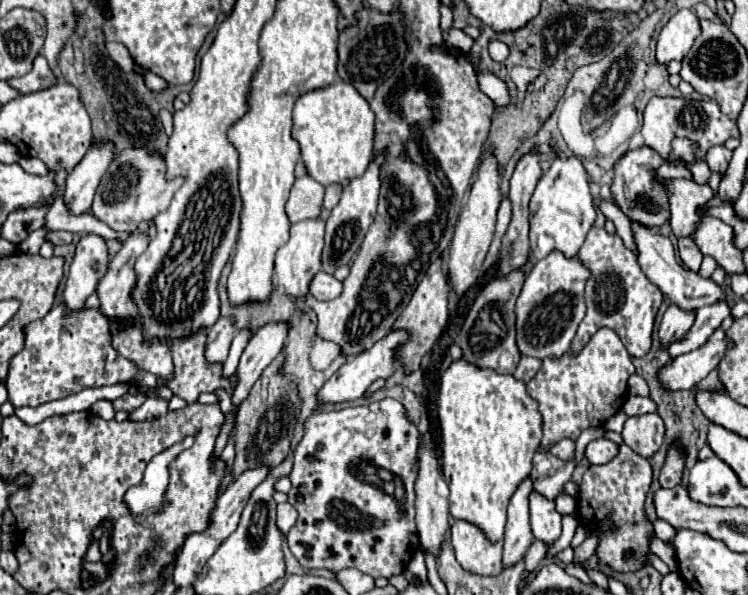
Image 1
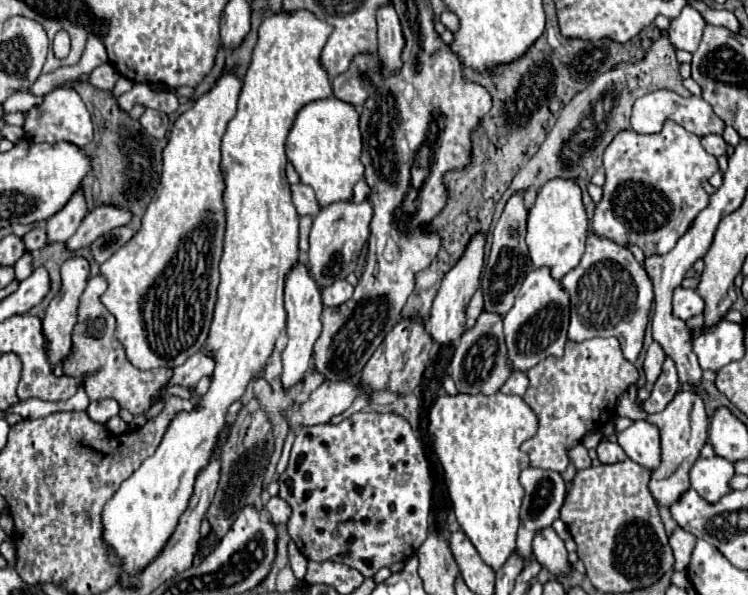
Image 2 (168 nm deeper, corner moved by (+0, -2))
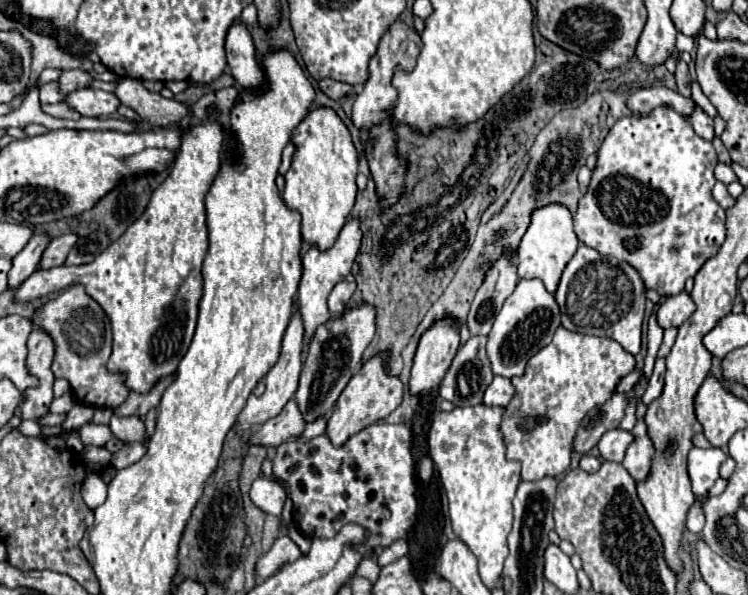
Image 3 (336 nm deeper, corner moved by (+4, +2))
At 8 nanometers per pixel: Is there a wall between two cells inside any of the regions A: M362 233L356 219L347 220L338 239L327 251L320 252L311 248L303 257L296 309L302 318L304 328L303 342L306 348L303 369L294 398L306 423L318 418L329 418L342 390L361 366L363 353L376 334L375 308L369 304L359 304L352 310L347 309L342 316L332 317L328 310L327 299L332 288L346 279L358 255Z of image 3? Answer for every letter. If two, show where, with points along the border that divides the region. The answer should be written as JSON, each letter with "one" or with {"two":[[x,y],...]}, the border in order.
{"A":{"two":[[331,316],[325,323],[321,323],[315,329],[306,349]]}}

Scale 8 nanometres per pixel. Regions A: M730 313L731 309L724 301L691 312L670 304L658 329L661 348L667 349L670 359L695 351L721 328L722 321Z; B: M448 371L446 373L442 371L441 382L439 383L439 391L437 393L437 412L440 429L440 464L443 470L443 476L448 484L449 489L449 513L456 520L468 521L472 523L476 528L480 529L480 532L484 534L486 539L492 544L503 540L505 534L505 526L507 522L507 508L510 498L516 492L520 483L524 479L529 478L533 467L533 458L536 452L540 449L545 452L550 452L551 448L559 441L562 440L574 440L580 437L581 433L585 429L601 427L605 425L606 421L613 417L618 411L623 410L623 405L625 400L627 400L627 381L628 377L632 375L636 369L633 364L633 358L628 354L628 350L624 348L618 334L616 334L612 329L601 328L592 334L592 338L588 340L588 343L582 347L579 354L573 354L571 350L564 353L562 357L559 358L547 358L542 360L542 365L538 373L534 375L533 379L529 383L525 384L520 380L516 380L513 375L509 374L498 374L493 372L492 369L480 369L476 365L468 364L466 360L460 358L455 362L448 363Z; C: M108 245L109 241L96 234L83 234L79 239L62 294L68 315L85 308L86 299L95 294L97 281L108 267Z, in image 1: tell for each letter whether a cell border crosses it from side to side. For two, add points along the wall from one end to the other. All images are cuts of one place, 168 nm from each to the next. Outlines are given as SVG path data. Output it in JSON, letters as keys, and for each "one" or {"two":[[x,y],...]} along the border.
{"A":{"two":[[695,311],[692,323],[687,331],[666,348]]},"B":{"two":[[526,384],[526,392],[538,405],[541,417],[542,435],[539,440],[541,448]]},"C":"one"}

